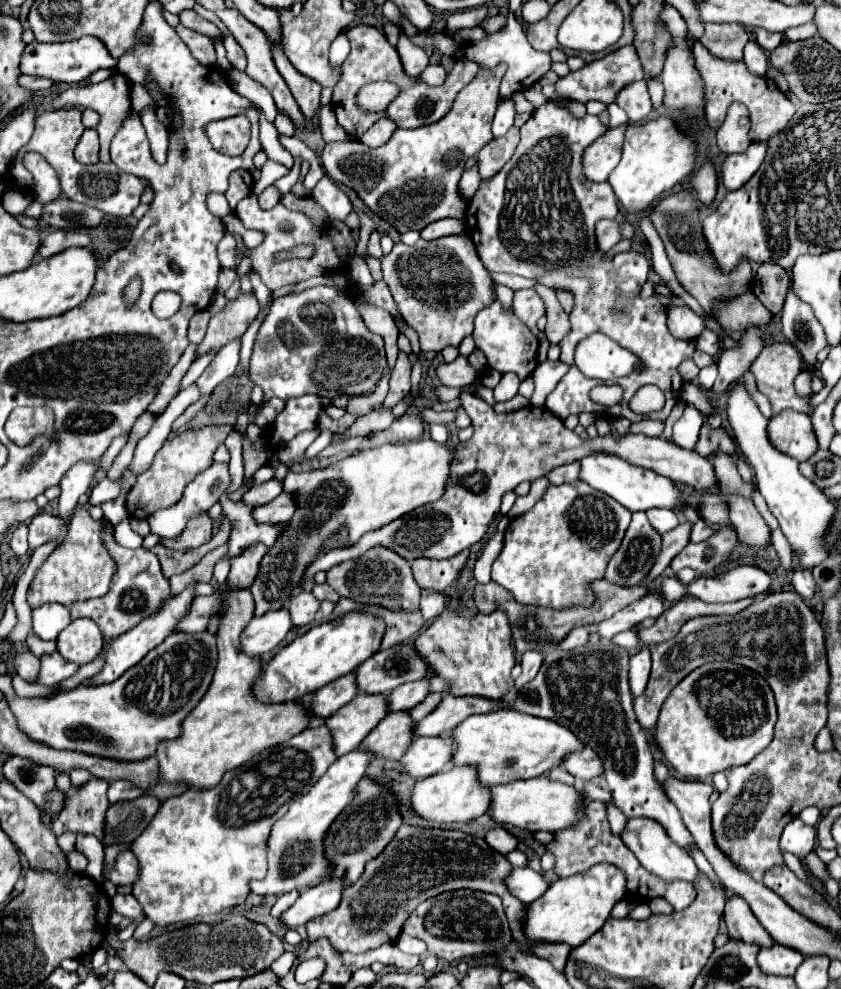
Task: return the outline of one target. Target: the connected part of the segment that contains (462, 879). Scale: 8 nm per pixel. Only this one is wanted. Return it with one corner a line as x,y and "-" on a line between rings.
402,825
396,837
388,843
388,847
380,853
380,857
372,859
366,865
364,875
344,891
344,899
338,909
308,921
308,941
316,941
326,937
334,949
364,953
368,949
376,949
382,943
394,943
400,935
400,929
414,907
422,901
442,893
456,889
474,889
484,893
496,893
504,901
504,911
510,921
512,935
518,943
522,943
530,953
548,959
556,969
564,969
564,963
570,953
570,945
532,945
524,933
524,903
516,901
508,889
504,889
504,877
512,873
512,863
506,855
488,847
488,843
480,837
472,837
458,831
446,831
444,841
438,841
438,829
412,827

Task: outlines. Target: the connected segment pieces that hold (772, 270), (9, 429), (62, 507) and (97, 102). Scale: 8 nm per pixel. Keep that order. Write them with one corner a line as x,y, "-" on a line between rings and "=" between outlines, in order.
762,263
756,271
752,291
770,313
778,315
784,305
788,287
790,287
790,277
786,269
782,269
776,263
=
18,407
6,421
6,435
16,445
28,445
36,437
56,437
54,415
48,407
=
80,463
80,465
74,465
60,481
60,487
62,487
62,495
58,499
58,517
66,519
72,509
78,505
78,499
80,495
84,495
90,487
90,481
94,477
94,469
96,469
96,463
=
122,73
112,75
110,79
102,81
102,83
94,83
94,85
76,85
66,89
64,93
60,93
54,99
54,107
62,109
62,107
78,107
78,109
94,109
100,113
100,123
98,123
98,133
100,133
100,161
102,163
110,163
110,141
114,137
114,133
120,127
120,121
124,119
124,115
130,109
130,81
128,77
124,77

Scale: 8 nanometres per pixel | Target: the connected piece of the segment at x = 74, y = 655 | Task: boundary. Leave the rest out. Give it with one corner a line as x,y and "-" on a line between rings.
76,619
58,635
60,655
78,665
92,661
102,645
104,637
92,619

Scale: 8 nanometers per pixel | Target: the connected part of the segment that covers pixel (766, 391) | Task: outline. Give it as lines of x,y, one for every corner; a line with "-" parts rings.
772,342
766,345
759,356
756,357
756,361
752,363
750,371
756,377
758,391
768,397
774,415
780,413
780,411
784,411
784,409
794,409
794,411
806,411
806,413
810,413
810,409
808,409
808,401
810,399
802,399
794,391
794,379
802,371
802,359
800,359
800,353
796,351
794,345
788,342

